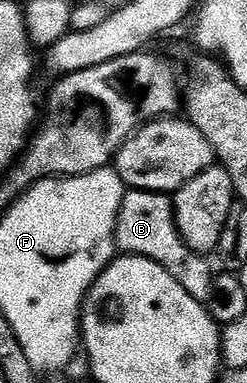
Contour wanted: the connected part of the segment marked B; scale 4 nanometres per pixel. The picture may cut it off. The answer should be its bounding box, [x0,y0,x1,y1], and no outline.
[115,189,215,304]

